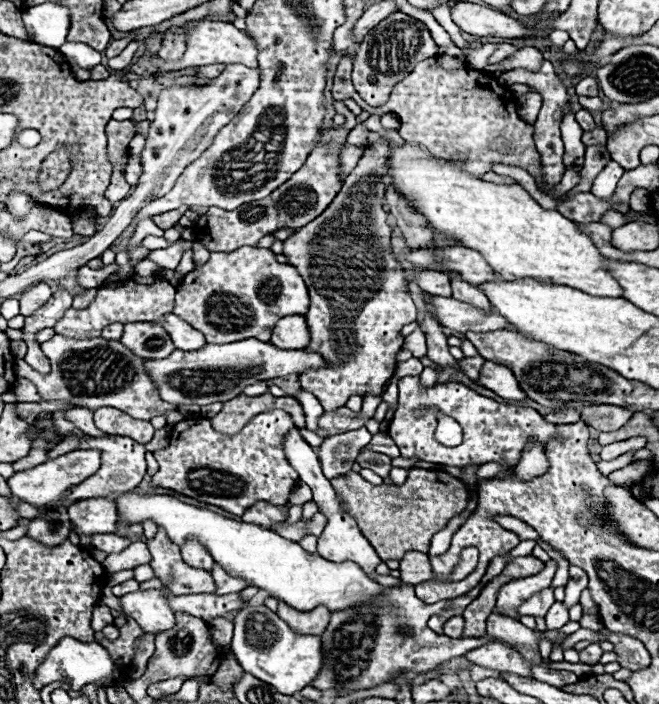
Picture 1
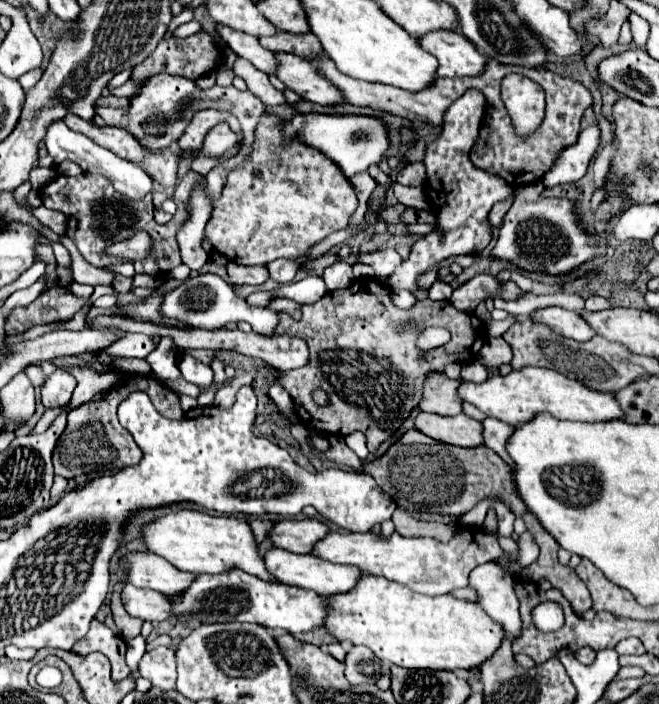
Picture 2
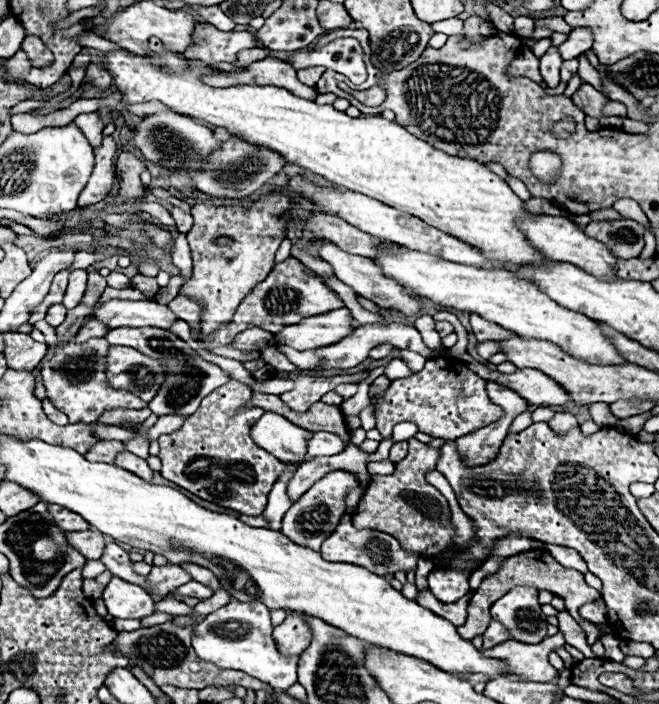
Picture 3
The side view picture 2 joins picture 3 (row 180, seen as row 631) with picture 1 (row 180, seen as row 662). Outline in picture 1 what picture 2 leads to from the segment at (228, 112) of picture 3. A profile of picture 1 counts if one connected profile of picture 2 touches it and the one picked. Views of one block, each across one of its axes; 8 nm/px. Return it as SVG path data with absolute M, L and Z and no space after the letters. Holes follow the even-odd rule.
M390 144L390 174L392 186L406 196L414 210L424 214L434 230L446 234L466 248L480 252L488 264L500 274L502 280L520 280L520 276L530 276L536 280L546 280L550 284L566 284L570 288L582 290L590 296L602 298L622 298L622 286L606 270L606 258L598 252L592 238L584 234L576 222L564 218L558 210L544 210L522 186L492 184L466 174L460 166L434 158L420 144Z

